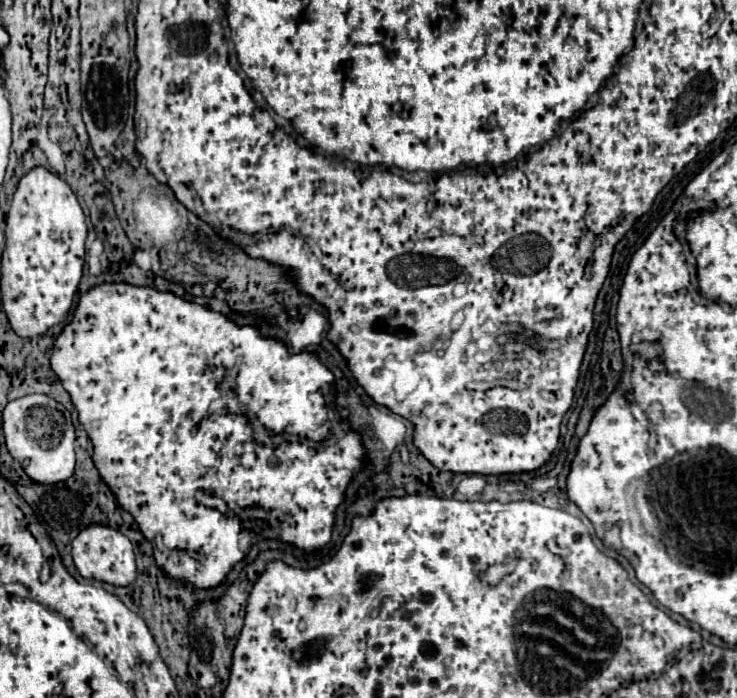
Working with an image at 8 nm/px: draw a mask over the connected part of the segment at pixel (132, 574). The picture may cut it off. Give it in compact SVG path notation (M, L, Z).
M90 525L72 543L72 557L78 573L86 579L104 581L116 587L128 587L136 581L136 559L132 543L126 535L104 525Z

